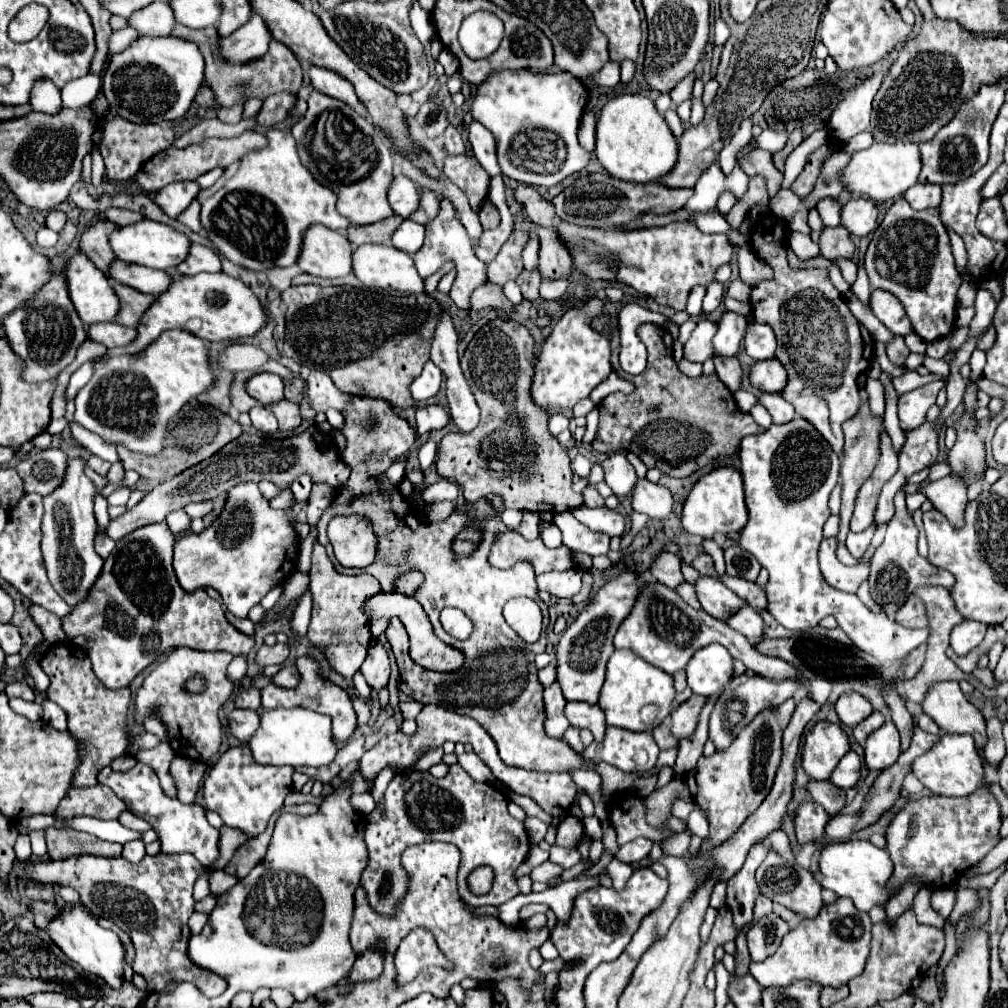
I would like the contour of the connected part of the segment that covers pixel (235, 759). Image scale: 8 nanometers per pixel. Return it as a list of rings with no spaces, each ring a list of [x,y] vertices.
[[[245,744],[229,748],[207,772],[203,782],[205,804],[209,810],[215,810],[223,818],[225,826],[237,828],[249,838],[255,838],[267,828],[269,818],[283,806],[285,796],[291,792],[291,774],[293,768],[287,766],[257,764]]]

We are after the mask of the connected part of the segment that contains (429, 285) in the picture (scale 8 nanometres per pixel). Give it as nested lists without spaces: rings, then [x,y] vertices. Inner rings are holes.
[[[451,262],[445,264],[445,268],[442,268],[436,272],[433,276],[430,276],[424,280],[425,292],[432,293],[436,290],[439,280],[451,270]]]

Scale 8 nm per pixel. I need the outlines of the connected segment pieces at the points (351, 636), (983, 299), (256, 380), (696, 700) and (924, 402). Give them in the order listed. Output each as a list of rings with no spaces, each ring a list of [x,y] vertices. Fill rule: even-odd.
[[[315,542],[313,554],[311,554],[311,596],[313,596],[313,610],[311,610],[311,622],[307,630],[307,638],[311,644],[321,648],[325,654],[329,666],[339,672],[343,678],[353,678],[353,674],[361,668],[367,646],[371,640],[369,624],[363,616],[363,602],[375,594],[381,592],[381,586],[377,584],[377,578],[359,574],[359,576],[343,576],[337,574],[325,548]]]
[[[979,288],[977,298],[975,298],[975,316],[973,316],[971,324],[969,324],[967,340],[979,336],[991,324],[993,314],[995,314],[995,306],[997,306],[997,302],[995,302],[993,294],[987,288]]]
[[[269,372],[255,374],[247,380],[245,388],[249,396],[257,398],[265,406],[279,402],[283,398],[283,380],[277,374],[269,374]]]
[[[691,696],[687,702],[683,702],[681,706],[677,706],[673,712],[671,712],[671,732],[675,738],[685,738],[685,736],[691,736],[695,726],[697,726],[697,716],[705,704],[705,696]]]
[[[937,380],[899,396],[899,422],[903,430],[919,428],[925,422],[927,410],[935,404],[935,398],[945,384],[945,380]]]

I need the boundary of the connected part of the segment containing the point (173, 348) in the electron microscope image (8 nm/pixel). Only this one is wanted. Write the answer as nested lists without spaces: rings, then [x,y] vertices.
[[[165,330],[139,354],[95,360],[93,378],[75,398],[75,420],[103,440],[123,444],[133,452],[159,454],[167,422],[185,402],[209,390],[213,372],[207,362],[207,342],[183,330]]]

